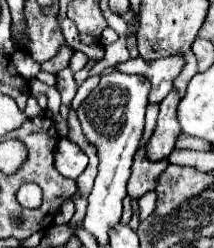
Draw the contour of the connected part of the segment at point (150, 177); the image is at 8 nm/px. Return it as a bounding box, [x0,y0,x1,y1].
[128,146,168,200]

